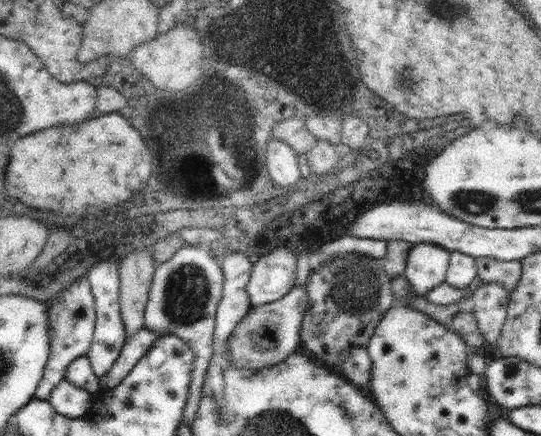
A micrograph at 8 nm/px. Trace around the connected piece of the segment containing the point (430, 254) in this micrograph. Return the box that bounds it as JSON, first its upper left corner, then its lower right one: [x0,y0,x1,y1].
[403,243,451,297]

